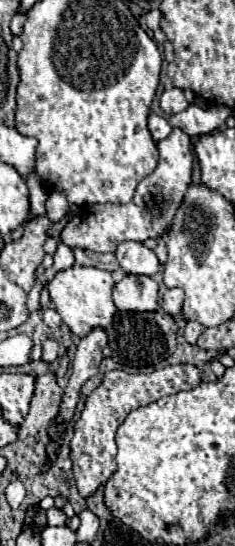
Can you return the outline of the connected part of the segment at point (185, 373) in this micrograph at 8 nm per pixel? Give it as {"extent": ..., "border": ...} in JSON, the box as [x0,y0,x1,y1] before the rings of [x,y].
{"extent":[71,365,201,497],"border":[[[169,365],[165,369],[153,373],[125,373],[123,370],[112,370],[105,373],[103,383],[87,397],[85,409],[75,423],[75,435],[71,439],[71,459],[73,473],[77,479],[77,489],[81,497],[89,497],[95,493],[99,485],[105,485],[111,473],[117,469],[115,465],[115,431],[121,421],[139,407],[145,407],[165,395],[173,395],[177,391],[193,389],[201,383],[201,371],[195,365]]]}

